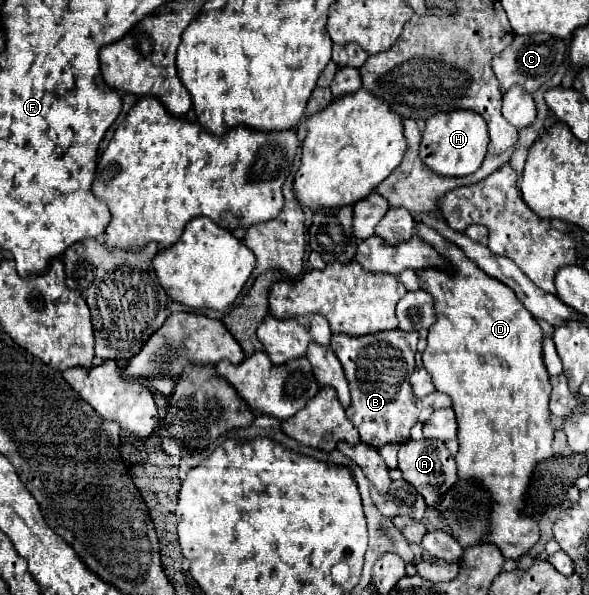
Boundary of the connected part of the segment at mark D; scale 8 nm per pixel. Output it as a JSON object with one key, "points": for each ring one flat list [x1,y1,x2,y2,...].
{"points":[[417,222,417,234,427,240,437,252,453,264,453,272,437,272,433,268,419,270,423,288,435,298,437,322,429,328,427,348,423,352,423,366,433,376,435,390,445,392,453,400,453,410,457,414,457,440,459,452,455,456,459,478,479,480,487,492,491,492,491,532,487,532,487,542,501,548,507,560,519,560,529,552,539,540,539,526,531,516,521,514,527,500,527,490,535,466,541,460,555,456,553,434,555,428,549,422,549,396,551,384,541,358,541,328,523,308,515,292,501,284,499,280,487,276,477,268,461,248,449,244,433,228]]}

